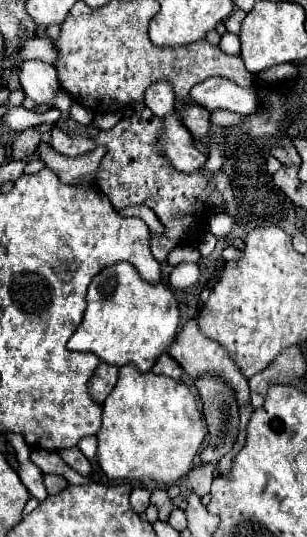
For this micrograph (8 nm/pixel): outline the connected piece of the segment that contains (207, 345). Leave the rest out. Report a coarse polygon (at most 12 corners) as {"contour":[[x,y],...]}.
{"contour":[[189,320],[167,354],[191,376],[223,376],[249,402],[249,384],[227,352]]}

